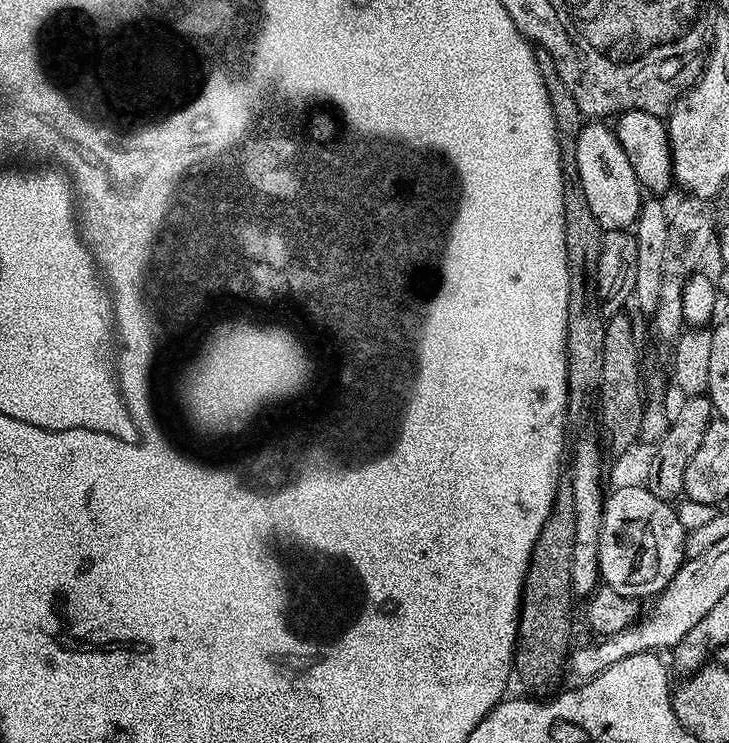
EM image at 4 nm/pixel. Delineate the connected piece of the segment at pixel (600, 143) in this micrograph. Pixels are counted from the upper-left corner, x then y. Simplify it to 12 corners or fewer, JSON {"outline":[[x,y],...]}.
{"outline":[[585,123],[582,188],[604,231],[631,229],[644,194],[615,131]]}

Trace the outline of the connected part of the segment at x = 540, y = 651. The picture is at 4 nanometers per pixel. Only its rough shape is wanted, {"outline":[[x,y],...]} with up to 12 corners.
{"outline":[[574,490],[538,534],[514,668],[548,688],[572,641]]}

